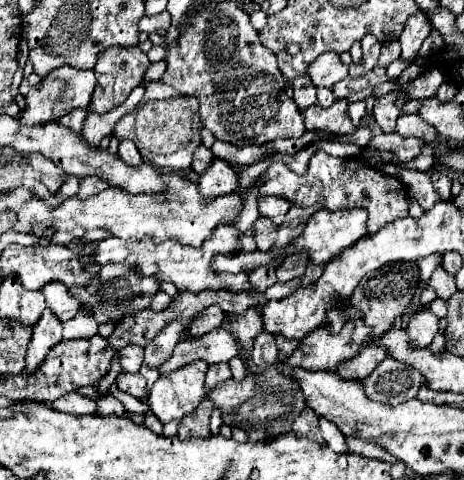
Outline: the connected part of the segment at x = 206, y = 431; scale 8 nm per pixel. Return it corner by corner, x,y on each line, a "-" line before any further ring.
206,397
196,411
192,411
188,417
182,419
178,437
190,439
190,437
210,437
210,415
212,415
214,403

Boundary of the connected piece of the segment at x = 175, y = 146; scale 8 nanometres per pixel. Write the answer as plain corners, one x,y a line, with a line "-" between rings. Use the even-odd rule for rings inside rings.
154,81
146,85
146,97
140,101
140,105
118,121
114,133
120,141
134,141
146,161
160,167
170,167
168,171
186,171
192,165
194,151
202,145
200,129
202,119
198,113
198,99
182,95
162,81
-
136,119
140,123
140,135
136,131

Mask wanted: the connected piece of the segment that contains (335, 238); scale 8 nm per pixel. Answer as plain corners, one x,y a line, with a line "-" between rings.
320,209
316,211
306,229
304,235
300,235
288,249
288,255
294,253
296,249
308,249
310,253
310,261
316,265
322,265
334,257
338,257
338,253
342,253
342,249
348,249
350,245
354,245
358,239
366,237
366,219
368,213
366,209
342,209
342,211
328,211
328,209

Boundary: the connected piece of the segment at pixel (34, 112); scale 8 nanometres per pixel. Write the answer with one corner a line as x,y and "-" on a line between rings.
60,67
46,75
38,87
30,87
30,93
26,97
28,107
22,111
20,121
24,125
34,125
34,123
48,123
52,119
58,119
64,113
70,113
72,109
88,109
92,91
96,87
96,77
92,71
84,69
74,69
74,67

